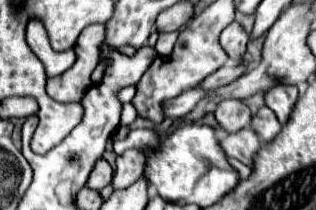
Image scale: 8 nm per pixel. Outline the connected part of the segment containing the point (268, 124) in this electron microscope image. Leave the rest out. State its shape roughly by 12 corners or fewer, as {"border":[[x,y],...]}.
{"border":[[261,107],[251,127],[263,143],[281,131],[275,113]]}

